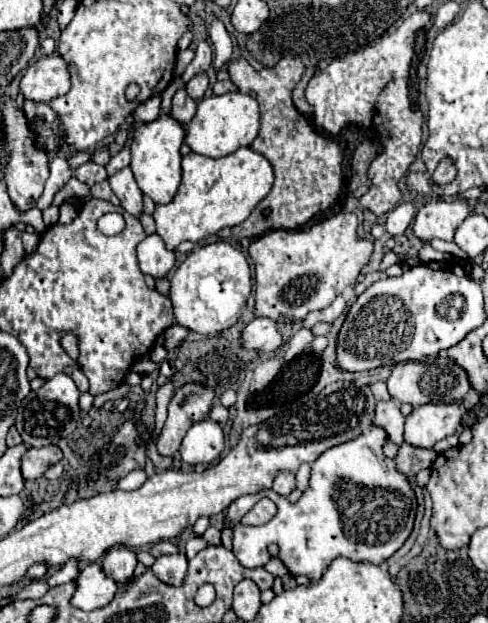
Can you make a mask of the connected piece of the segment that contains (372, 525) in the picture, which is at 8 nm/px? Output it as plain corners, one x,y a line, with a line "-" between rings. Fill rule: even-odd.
371,424
359,438
323,452
311,464
309,488
297,502
289,502
273,490
237,498
229,506
225,524
233,524
233,554
239,564
245,568
259,568
271,558
277,558
291,576
305,574
309,580
319,580
327,566
339,556
371,564
381,564
393,556
413,530
417,498
407,476
399,474
395,460
385,456
385,442
387,432
-
261,498
269,498
277,504
273,520
263,526
239,524
241,516
245,516
-
271,542
279,546
277,556
269,556
267,552

